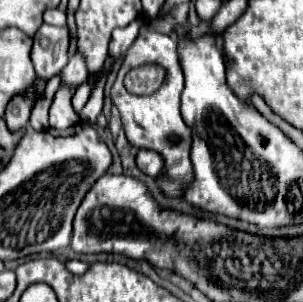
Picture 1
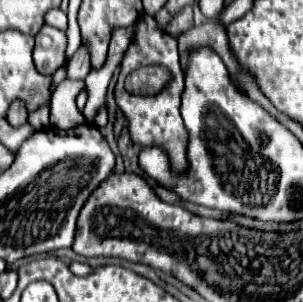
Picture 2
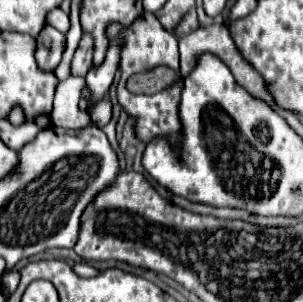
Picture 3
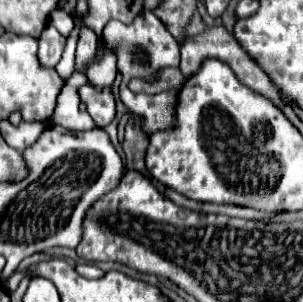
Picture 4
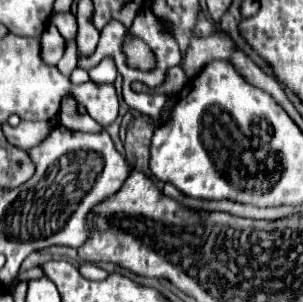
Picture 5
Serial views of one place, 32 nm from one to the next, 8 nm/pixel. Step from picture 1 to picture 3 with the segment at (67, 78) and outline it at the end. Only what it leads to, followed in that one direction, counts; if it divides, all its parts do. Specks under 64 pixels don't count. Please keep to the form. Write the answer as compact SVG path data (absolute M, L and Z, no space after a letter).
M82 34L82 40L72 60L72 76L86 76L90 66L92 66L92 36Z

